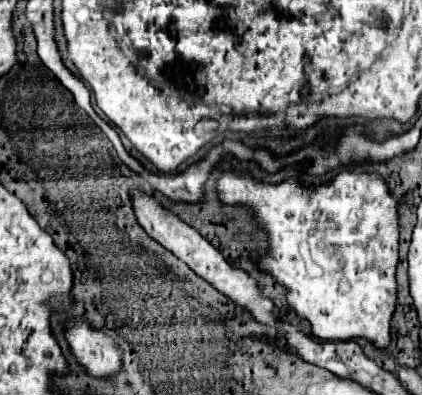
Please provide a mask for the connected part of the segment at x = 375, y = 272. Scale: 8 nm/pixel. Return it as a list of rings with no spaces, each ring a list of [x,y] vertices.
[[[224,172],[218,180],[224,204],[246,204],[266,230],[270,254],[260,258],[260,268],[270,272],[278,284],[288,288],[288,304],[298,316],[312,324],[312,334],[322,340],[366,338],[378,348],[390,342],[390,318],[396,308],[396,264],[398,264],[398,214],[396,200],[378,174],[340,172],[330,184],[308,190],[296,178],[284,184],[262,184],[248,176]]]

